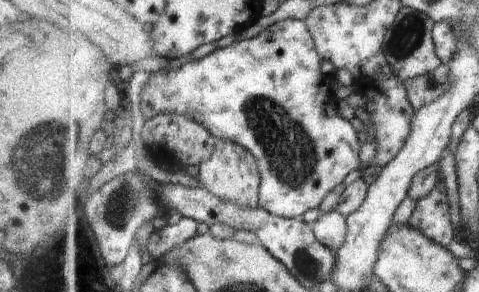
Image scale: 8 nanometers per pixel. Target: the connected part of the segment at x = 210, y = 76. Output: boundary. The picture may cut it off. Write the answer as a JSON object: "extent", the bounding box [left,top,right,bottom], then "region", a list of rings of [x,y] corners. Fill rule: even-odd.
{"extent":[135,19,363,217],"region":[[[286,19],[263,30],[253,39],[245,38],[230,46],[219,48],[201,59],[186,63],[177,69],[170,71],[161,70],[153,74],[143,91],[141,105],[135,109],[141,120],[158,116],[158,114],[164,114],[164,112],[166,112],[166,114],[185,114],[186,116],[192,117],[195,121],[202,123],[217,139],[234,141],[246,147],[248,150],[251,150],[252,154],[255,154],[259,159],[259,169],[262,171],[263,175],[260,207],[281,217],[303,217],[308,211],[319,209],[320,206],[322,206],[322,202],[326,200],[326,196],[328,196],[336,186],[340,186],[354,170],[358,170],[363,162],[360,156],[362,137],[360,135],[358,136],[358,130],[354,128],[354,124],[352,124],[350,120],[346,120],[346,118],[338,112],[339,100],[334,95],[334,90],[332,90],[333,76],[322,72],[322,62],[322,55],[317,49],[315,38],[312,36],[307,21]]]}

